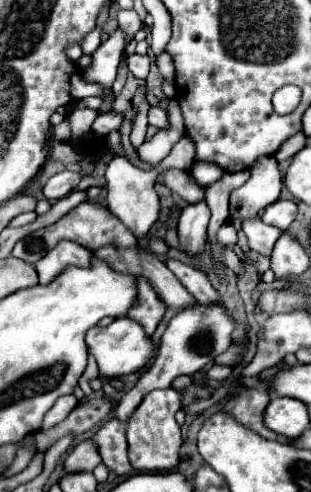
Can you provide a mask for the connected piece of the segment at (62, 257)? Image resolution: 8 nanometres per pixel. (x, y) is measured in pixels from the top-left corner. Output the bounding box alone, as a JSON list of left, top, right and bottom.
[35,241,91,285]

